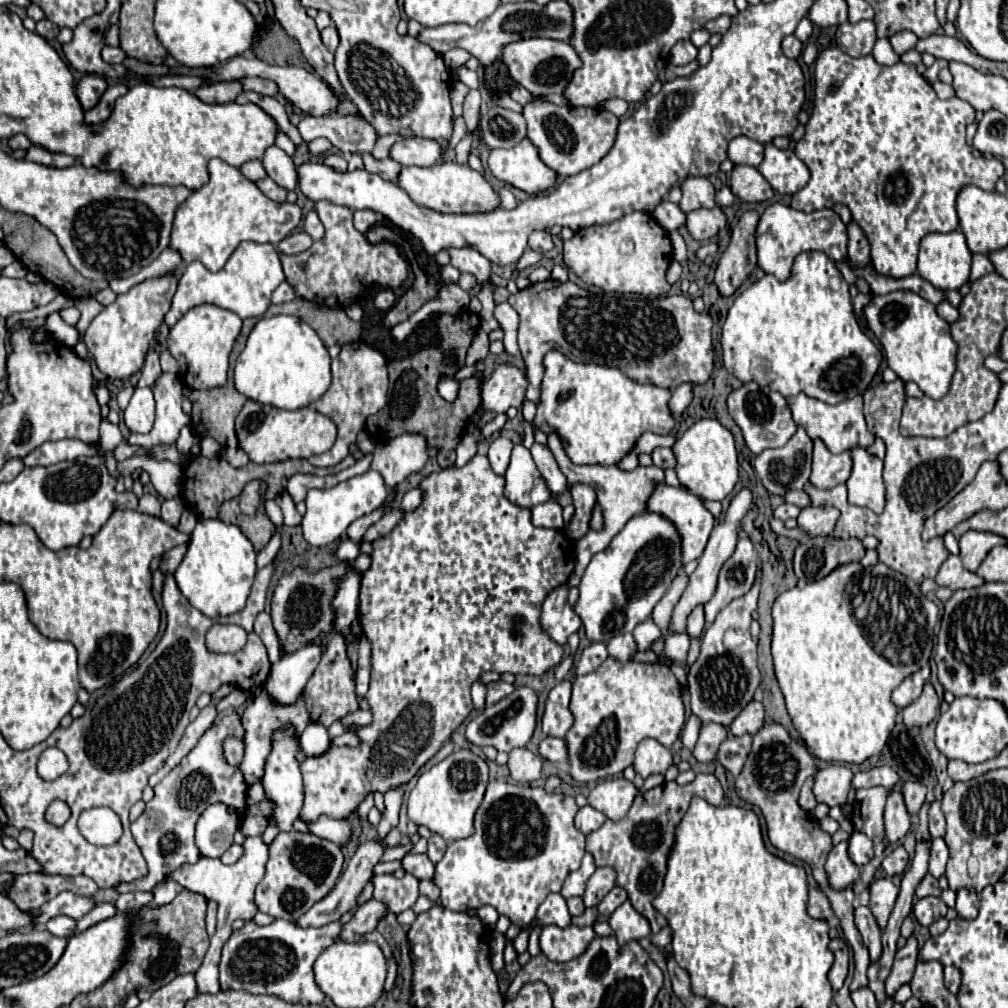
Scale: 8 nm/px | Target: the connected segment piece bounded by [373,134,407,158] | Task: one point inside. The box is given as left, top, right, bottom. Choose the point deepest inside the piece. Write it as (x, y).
(384, 143)

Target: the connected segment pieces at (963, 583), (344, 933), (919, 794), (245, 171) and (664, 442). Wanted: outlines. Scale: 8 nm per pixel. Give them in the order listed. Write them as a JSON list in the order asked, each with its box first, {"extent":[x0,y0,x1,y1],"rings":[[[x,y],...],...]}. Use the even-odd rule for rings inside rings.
[{"extent":[935,554,983,590],"rings":[[[951,554],[941,564],[941,568],[939,568],[937,576],[935,576],[935,582],[937,582],[937,586],[947,586],[951,590],[959,590],[959,588],[967,588],[969,590],[969,588],[981,586],[983,578],[979,578],[977,574],[965,570],[963,564],[961,564],[961,558]]]},{"extent":[341,900,387,942],"rings":[[[369,900],[365,904],[361,904],[355,914],[353,914],[353,920],[343,924],[343,930],[341,930],[341,940],[347,940],[347,942],[353,942],[357,936],[361,934],[367,934],[371,930],[375,930],[379,918],[385,914],[387,906],[383,902],[377,902],[377,900]]]},{"extent":[903,782,927,814],"rings":[[[905,782],[903,784],[903,796],[905,796],[905,804],[907,804],[909,814],[919,812],[919,808],[925,802],[925,794],[927,794],[927,788],[923,788],[923,784],[919,784],[919,782]]]},{"extent":[239,160,267,182],"rings":[[[259,160],[245,162],[239,170],[241,170],[241,174],[243,174],[245,178],[249,178],[251,182],[257,182],[257,180],[261,180],[263,176],[267,176],[267,172],[265,172],[265,168],[261,166],[261,162],[259,162]]]},{"extent":[633,432,676,454],"rings":[[[645,432],[636,442],[633,451],[636,454],[651,454],[657,447],[671,448],[675,444],[676,438],[673,435],[656,435],[651,432]]]}]

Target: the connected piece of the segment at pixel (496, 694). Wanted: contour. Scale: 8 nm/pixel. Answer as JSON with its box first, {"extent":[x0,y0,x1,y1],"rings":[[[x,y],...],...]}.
{"extent":[487,682,513,706],"rings":[[[491,682],[487,684],[487,706],[499,702],[501,698],[509,696],[513,692],[513,684],[507,684],[507,682]]]}

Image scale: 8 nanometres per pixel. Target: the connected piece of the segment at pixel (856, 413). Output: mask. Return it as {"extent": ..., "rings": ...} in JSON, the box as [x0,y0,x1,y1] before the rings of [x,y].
{"extent":[787,394,875,454],"rings":[[[797,394],[797,396],[789,396],[787,398],[787,404],[791,408],[791,416],[795,420],[797,426],[803,426],[805,432],[815,440],[815,438],[821,438],[825,442],[825,446],[839,454],[839,452],[845,452],[845,450],[851,450],[855,446],[861,446],[861,448],[867,448],[873,444],[875,436],[867,430],[865,426],[865,418],[863,418],[863,400],[861,396],[855,396],[851,400],[845,400],[843,404],[835,404],[835,406],[829,406],[821,400],[815,400],[815,398],[809,398],[805,394]]]}

